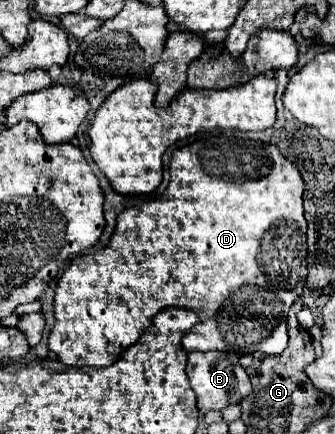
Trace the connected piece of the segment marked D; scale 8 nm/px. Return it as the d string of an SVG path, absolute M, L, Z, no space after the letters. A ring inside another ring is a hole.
M214 132L210 136L204 136L196 140L194 144L188 144L184 148L178 148L172 154L170 162L170 184L164 192L156 194L154 198L126 208L124 212L118 214L118 224L116 230L108 242L108 246L100 252L94 254L82 254L76 256L62 278L58 280L56 286L56 296L54 296L54 318L56 324L50 332L48 338L48 348L56 354L56 358L66 364L66 366L92 366L92 368L106 368L112 366L124 348L130 348L136 344L138 336L142 330L150 324L152 316L160 312L162 308L168 306L178 306L178 308L190 308L196 314L200 314L200 324L194 324L182 338L182 348L186 352L194 350L224 350L224 352L236 352L236 354L252 354L252 352L264 352L264 354L282 354L286 344L288 344L288 332L286 332L286 314L294 300L302 294L306 276L308 276L308 248L306 248L306 218L304 218L304 208L302 208L302 194L304 194L304 180L300 170L286 160L276 146L272 146L268 140L262 140L260 134L248 134L248 132ZM270 230L270 244L262 244L264 234Z

